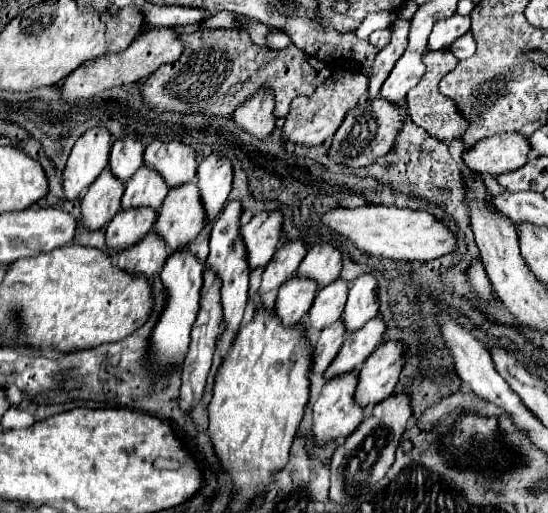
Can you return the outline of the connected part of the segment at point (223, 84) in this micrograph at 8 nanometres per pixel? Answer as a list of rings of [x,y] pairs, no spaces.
[[[205,30],[193,34],[179,34],[185,50],[177,62],[161,66],[141,86],[143,104],[155,112],[177,112],[177,114],[205,114],[211,118],[231,120],[235,110],[259,88],[271,90],[275,98],[273,114],[285,118],[289,104],[295,96],[313,94],[315,88],[325,82],[331,74],[325,62],[303,54],[297,46],[269,52],[249,38],[247,32],[239,30]]]

